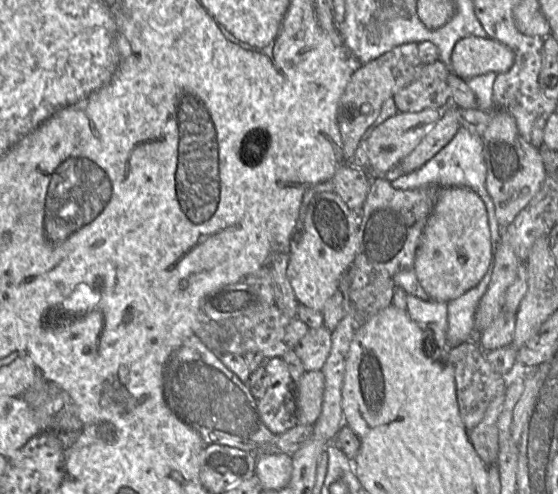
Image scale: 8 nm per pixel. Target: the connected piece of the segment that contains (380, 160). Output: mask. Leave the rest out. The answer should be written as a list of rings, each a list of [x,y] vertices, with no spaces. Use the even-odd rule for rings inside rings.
[[[426,109],[421,112],[401,113],[389,118],[370,135],[364,148],[369,168],[378,176],[385,176],[409,156],[442,117],[443,110]]]

